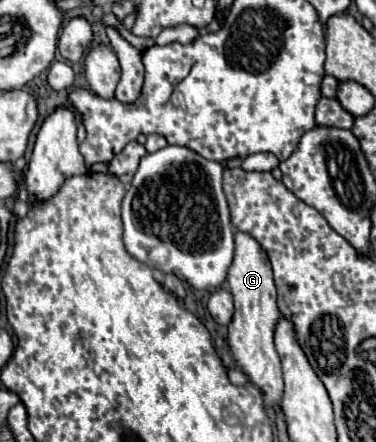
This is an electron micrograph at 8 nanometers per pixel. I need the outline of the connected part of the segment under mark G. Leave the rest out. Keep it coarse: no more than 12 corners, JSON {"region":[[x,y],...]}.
{"region":[[235,232],[227,276],[235,300],[229,348],[263,390],[283,394],[273,346],[273,268],[261,244]]}

